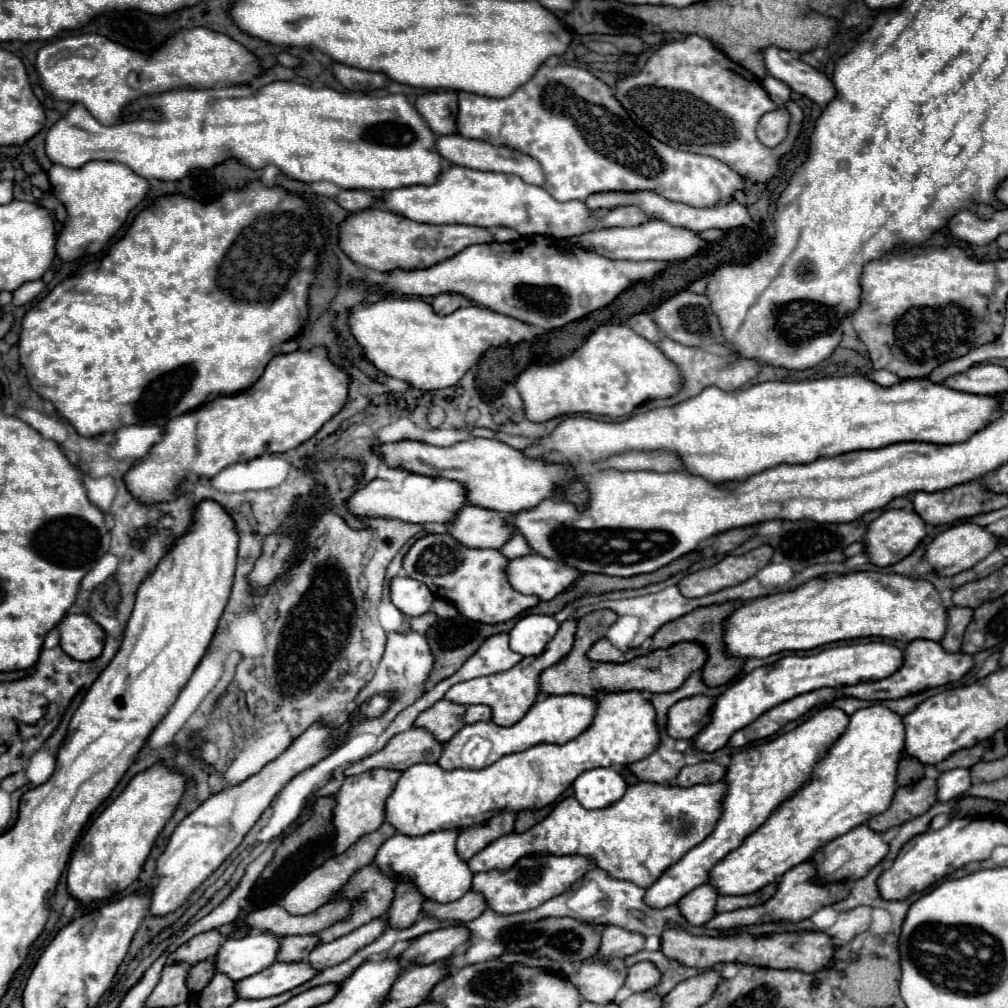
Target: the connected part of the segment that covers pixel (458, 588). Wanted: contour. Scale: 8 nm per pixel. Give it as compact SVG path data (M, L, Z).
M427 534L419 538L403 558L403 570L409 578L427 584L435 596L451 600L463 616L483 624L507 622L539 602L537 596L523 596L507 584L503 564L507 564L507 558L499 550L463 548L463 544L455 544L447 534Z

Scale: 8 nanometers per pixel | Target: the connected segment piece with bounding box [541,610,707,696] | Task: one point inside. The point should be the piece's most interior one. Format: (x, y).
(663, 670)

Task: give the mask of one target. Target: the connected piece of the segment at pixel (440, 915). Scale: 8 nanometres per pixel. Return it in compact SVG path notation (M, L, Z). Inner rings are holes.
M469 890L459 900L453 900L447 904L439 904L435 900L427 900L423 904L423 910L429 912L431 916L435 916L437 920L453 920L453 922L463 922L463 924L481 916L485 908L487 908L487 904L485 904L483 894L475 892L475 890Z

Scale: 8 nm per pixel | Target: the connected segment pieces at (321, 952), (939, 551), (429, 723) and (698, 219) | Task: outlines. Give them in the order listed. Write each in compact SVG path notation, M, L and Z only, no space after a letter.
M387 916L375 918L367 924L363 924L361 928L349 932L347 936L341 936L329 944L319 944L319 948L315 948L315 952L311 952L307 962L313 964L317 970L345 962L357 950L361 950L367 944L371 944L373 940L377 940L385 930L387 930Z
M963 522L957 526L947 528L945 532L941 532L927 548L925 548L925 560L929 564L933 564L933 568L937 570L937 574L941 576L955 576L963 570L973 568L977 562L985 560L999 544L999 538L995 534L991 534L987 528L973 524L973 522Z
M441 698L435 706L419 714L415 726L427 728L439 742L447 742L465 726L465 710L467 706Z
M601 192L601 194L591 194L585 200L585 204L589 210L613 210L613 208L621 208L621 206L639 206L653 220L665 220L671 226L687 228L693 232L701 232L701 230L709 230L709 228L731 230L731 228L739 228L743 224L749 228L757 228L757 224L751 220L747 208L743 204L739 204L737 200L731 200L729 204L719 204L713 208L695 208L695 206L689 206L683 202L665 200L663 196L659 196L655 192Z

